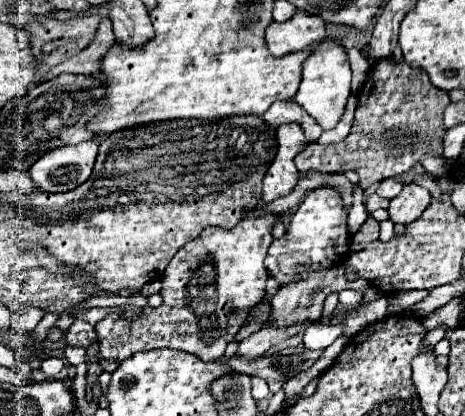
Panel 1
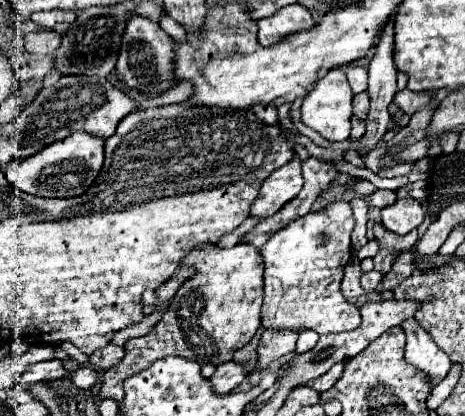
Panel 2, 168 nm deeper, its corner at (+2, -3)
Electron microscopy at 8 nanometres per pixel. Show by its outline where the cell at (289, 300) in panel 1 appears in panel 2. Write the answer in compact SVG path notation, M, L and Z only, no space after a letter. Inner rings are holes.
M262 331L260 341L258 341L258 367L268 369L272 361L288 355L296 347L296 333L272 333L272 331Z

